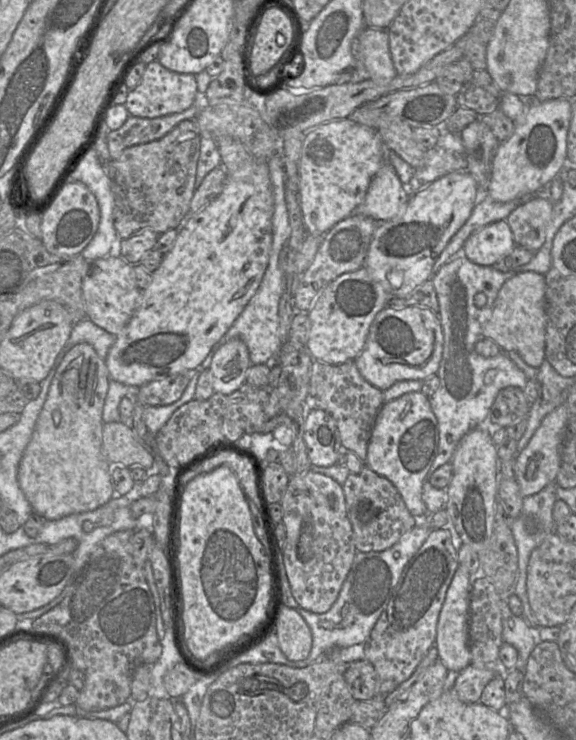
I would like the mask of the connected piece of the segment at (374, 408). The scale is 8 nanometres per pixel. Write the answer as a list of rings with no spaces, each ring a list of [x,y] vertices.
[[[314,361],[311,366],[309,393],[305,401],[310,409],[324,410],[334,418],[342,446],[365,463],[372,428],[384,400],[383,391],[361,376],[355,361],[336,365]]]

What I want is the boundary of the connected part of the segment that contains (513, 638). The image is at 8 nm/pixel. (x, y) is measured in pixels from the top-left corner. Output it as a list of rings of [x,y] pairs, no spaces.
[[[507,600],[500,602],[500,609],[503,640],[514,646],[518,651],[516,668],[524,674],[532,650],[542,641],[538,635],[539,629],[530,626],[522,616],[514,615],[509,609]]]

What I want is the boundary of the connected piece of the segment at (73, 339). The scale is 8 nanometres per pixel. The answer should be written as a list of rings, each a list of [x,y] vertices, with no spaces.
[[[85,318],[73,325],[71,335],[63,349],[58,354],[52,368],[58,368],[66,353],[75,345],[81,343],[90,344],[102,359],[105,359],[116,336]]]

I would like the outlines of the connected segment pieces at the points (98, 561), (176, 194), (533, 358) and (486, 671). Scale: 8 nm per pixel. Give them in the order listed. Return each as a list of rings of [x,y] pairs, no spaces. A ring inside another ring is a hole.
[[[146,529],[119,531],[107,536],[91,553],[81,571],[77,572],[76,582],[71,587],[67,596],[48,612],[34,619],[32,621],[32,627],[28,629],[32,633],[47,636],[58,644],[63,653],[63,671],[72,667],[83,674],[84,686],[80,690],[75,702],[75,705],[83,712],[94,712],[112,708],[130,700],[131,680],[134,670],[142,664],[156,663],[162,653],[162,645],[157,634],[157,615],[154,598],[146,580],[146,562],[148,561],[148,553],[153,545],[156,545],[156,542],[152,533]]]
[[[184,120],[164,137],[126,148],[121,156],[103,165],[114,197],[113,220],[120,239],[141,229],[152,229],[158,234],[178,229],[190,213],[190,202],[195,192],[197,164],[200,155],[201,131],[196,120]]]
[[[527,271],[508,279],[498,292],[491,318],[482,328],[483,337],[497,343],[502,352],[515,351],[534,368],[545,361],[545,287],[545,276],[537,272]]]
[[[469,664],[454,679],[453,689],[458,698],[465,703],[480,702],[480,696],[485,686],[497,675],[503,674],[504,668],[477,668]]]

